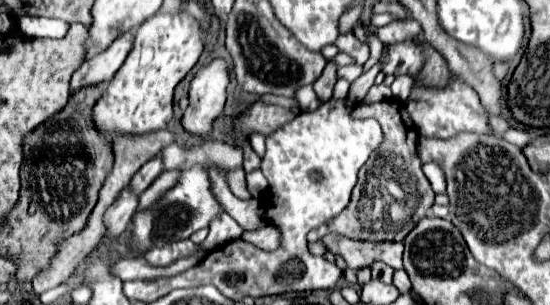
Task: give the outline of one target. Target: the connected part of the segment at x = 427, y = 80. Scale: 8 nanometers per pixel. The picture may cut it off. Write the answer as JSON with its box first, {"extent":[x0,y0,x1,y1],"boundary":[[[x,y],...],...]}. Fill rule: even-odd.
{"extent":[418,44,452,86],"boundary":[[[430,44],[426,46],[426,64],[422,68],[422,74],[418,76],[418,82],[422,86],[444,86],[452,72],[446,64],[446,60],[442,60],[442,56],[438,56],[438,52],[434,52],[434,48],[430,48]]]}

